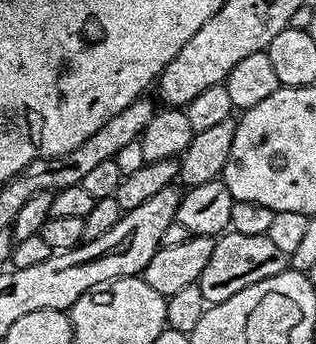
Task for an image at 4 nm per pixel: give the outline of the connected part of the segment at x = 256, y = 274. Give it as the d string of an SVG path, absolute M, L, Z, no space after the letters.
M228 230L215 239L213 257L209 257L209 265L205 265L198 285L205 301L210 305L225 301L233 297L233 293L257 281L265 281L265 277L273 277L288 270L288 267L289 256L281 253L281 249L277 249L277 245L273 245L273 241L269 241L266 235L249 237L245 233Z

